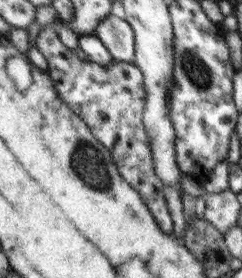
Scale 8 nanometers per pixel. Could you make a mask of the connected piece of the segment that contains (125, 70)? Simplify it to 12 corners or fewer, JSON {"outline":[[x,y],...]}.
{"outline":[[36,36],[59,97],[106,147],[166,235],[165,185],[133,62],[82,62]]}

